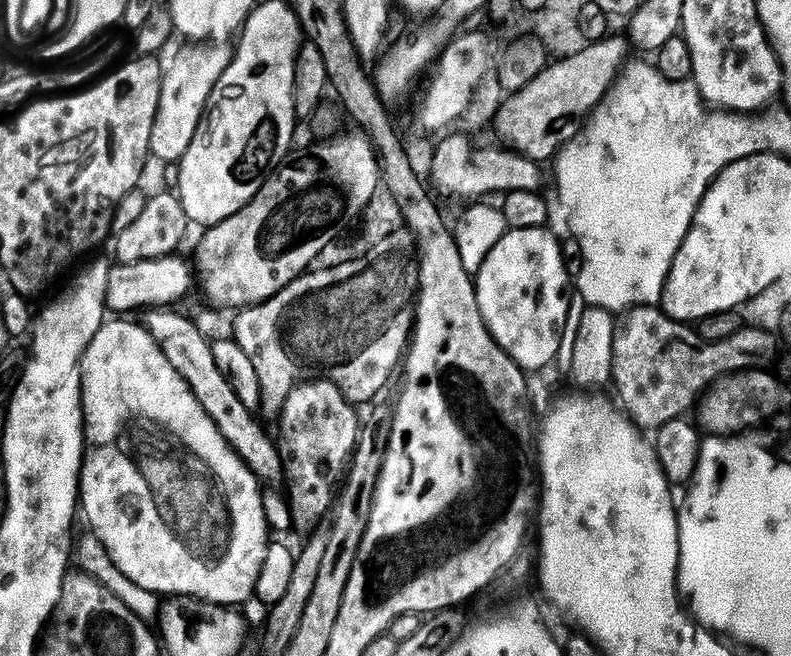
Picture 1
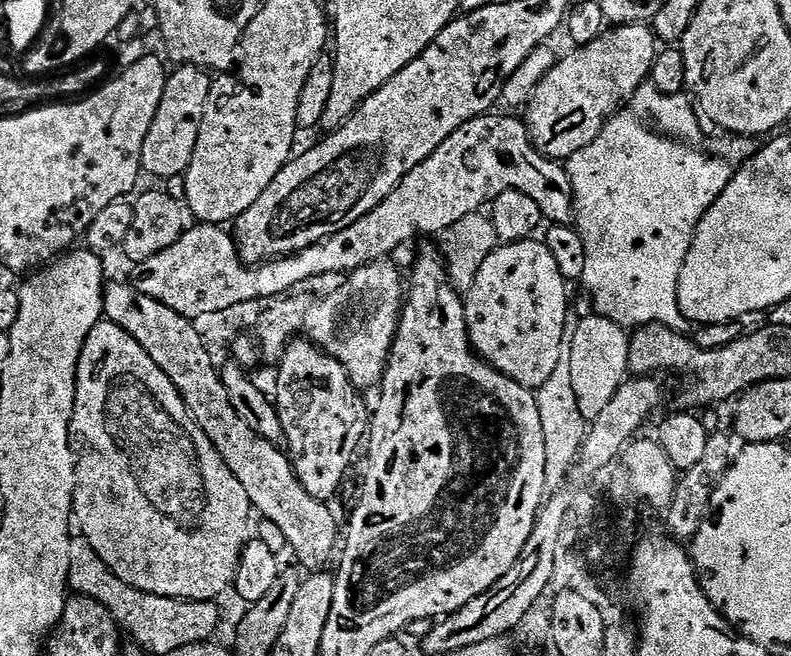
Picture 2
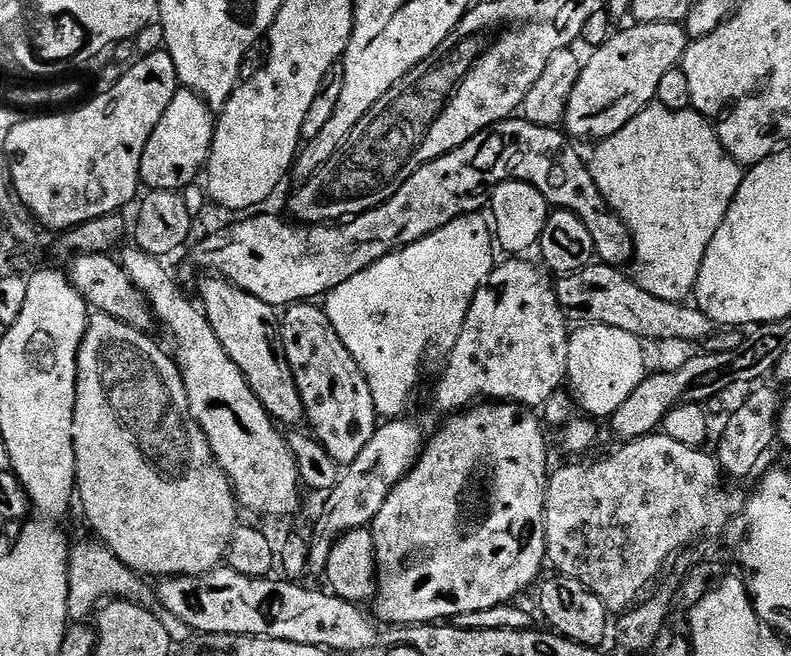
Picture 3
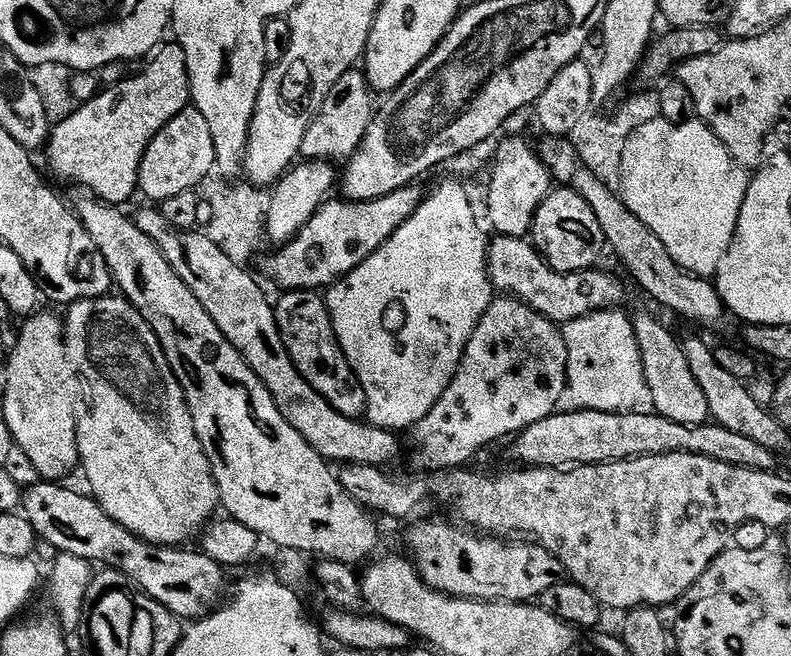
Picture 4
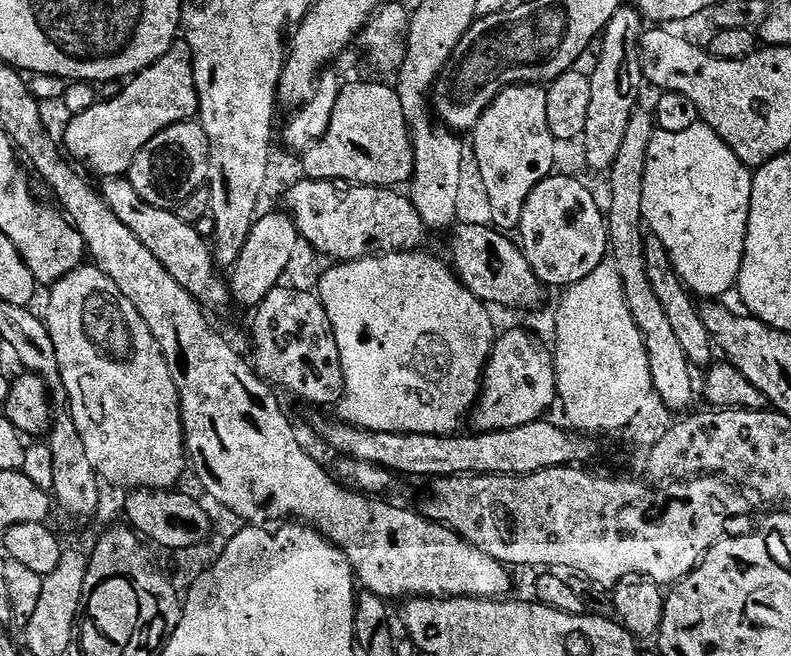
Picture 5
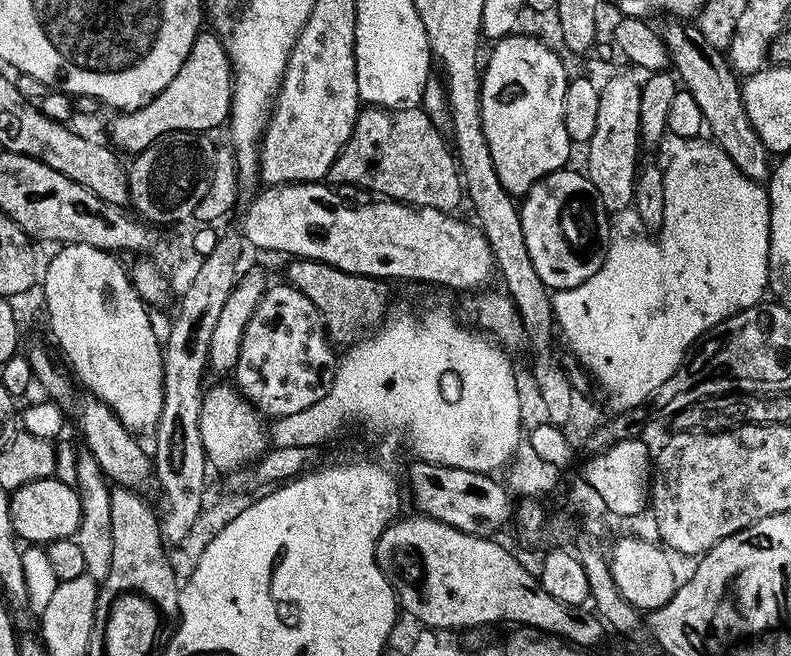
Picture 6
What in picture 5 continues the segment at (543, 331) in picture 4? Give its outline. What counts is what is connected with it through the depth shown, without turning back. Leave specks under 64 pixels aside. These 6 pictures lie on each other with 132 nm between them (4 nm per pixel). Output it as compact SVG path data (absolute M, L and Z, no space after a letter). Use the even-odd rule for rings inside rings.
M512 328L509 332L501 331L496 337L496 345L492 348L492 357L484 368L484 383L480 390L480 398L471 413L471 423L477 424L480 432L501 432L507 428L517 428L532 424L545 415L544 411L553 403L557 403L556 361L553 353L536 336L523 332L520 328Z

